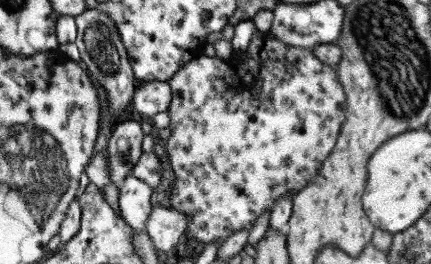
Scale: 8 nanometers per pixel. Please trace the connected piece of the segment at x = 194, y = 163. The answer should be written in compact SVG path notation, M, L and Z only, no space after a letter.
M259 29L253 33L253 37L244 51L236 50L235 55L230 59L217 57L217 55L208 57L202 54L185 64L181 71L175 73L168 82L171 86L171 100L169 109L166 111L171 118L169 124L171 137L166 140L167 154L175 172L175 184L169 194L169 204L173 210L185 212L189 216L189 225L184 232L187 240L197 240L204 245L209 242L219 242L220 245L235 232L252 229L261 214L271 212L275 208L279 198L289 196L289 194L295 196L299 190L309 186L309 182L313 178L317 178L321 162L329 157L336 146L335 142L337 142L341 124L345 122L345 116L347 116L345 91L343 91L343 85L339 83L339 77L337 77L334 67L325 64L319 57L315 57L311 48L287 45L287 43L279 41L277 37L273 37L269 31L263 32Z

